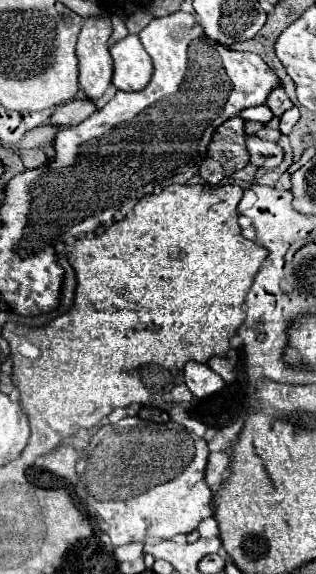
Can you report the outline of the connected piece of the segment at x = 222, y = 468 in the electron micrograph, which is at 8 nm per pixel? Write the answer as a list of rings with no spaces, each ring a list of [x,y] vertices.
[[[210,453],[208,457],[208,465],[206,465],[206,483],[208,487],[214,491],[218,487],[218,483],[222,483],[222,479],[226,477],[228,471],[228,463],[230,457],[224,453]]]

